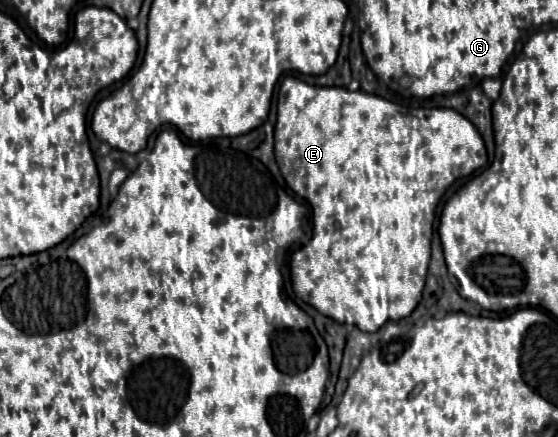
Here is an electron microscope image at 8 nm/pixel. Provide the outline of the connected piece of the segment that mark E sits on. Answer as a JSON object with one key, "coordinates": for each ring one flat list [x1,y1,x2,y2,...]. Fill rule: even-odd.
{"coordinates":[[285,76,281,86,279,86,279,96,277,96,277,124,275,124,275,158,277,164,281,168,281,174,287,182,287,186,297,192,299,196,303,196,311,208,313,208,313,236,311,240,293,252,289,268,291,268,291,284,293,284,293,292,297,294,297,298,301,298,303,302,311,304,315,310,319,310,323,316,329,316,341,324,349,322,355,324,357,328,361,328,363,332,375,332,379,330,389,318,391,320,401,320,405,316,409,316,415,306,421,300,421,292,425,286,425,276,427,276,427,266,429,266,429,258,431,258,431,228,433,228,433,218,435,218,435,208,443,196,443,192,461,176,469,176,475,170,483,168,487,164,487,152,485,152,485,144,483,138,479,136,479,132,475,130,475,126,459,112,451,110,451,108,405,108,399,104,393,104,381,96,375,94,367,94,367,92,349,92,347,88,339,88,339,86,311,86,295,76],[301,176,305,178,305,184,301,188],[331,178,331,186,329,190,321,192,323,186,329,182],[333,236,337,244,331,246]]}

